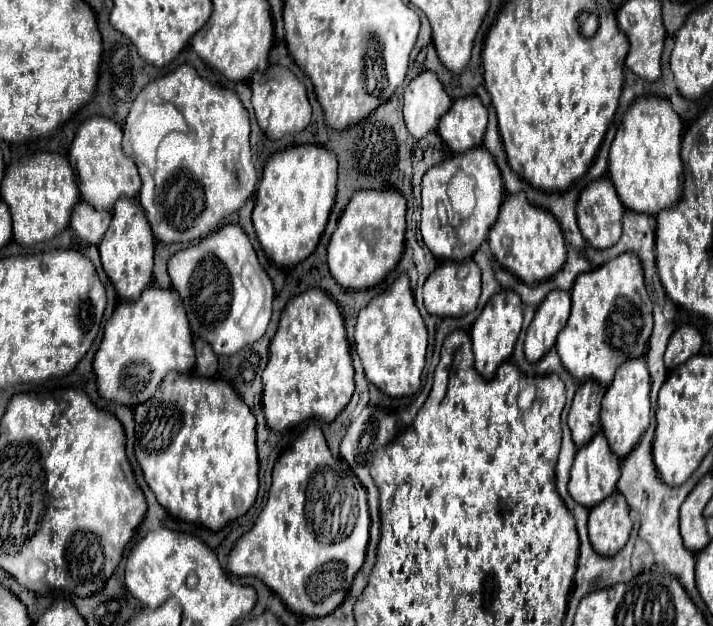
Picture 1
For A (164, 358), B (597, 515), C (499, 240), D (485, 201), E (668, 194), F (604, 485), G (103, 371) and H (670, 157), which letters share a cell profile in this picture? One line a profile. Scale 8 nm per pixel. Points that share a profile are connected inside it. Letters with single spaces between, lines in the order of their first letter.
A G
B
C
D
E H
F

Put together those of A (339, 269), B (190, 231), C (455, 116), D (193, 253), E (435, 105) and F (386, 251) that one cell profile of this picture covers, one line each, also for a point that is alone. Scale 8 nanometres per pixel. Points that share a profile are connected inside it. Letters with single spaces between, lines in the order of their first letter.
A F
B
C
D
E

